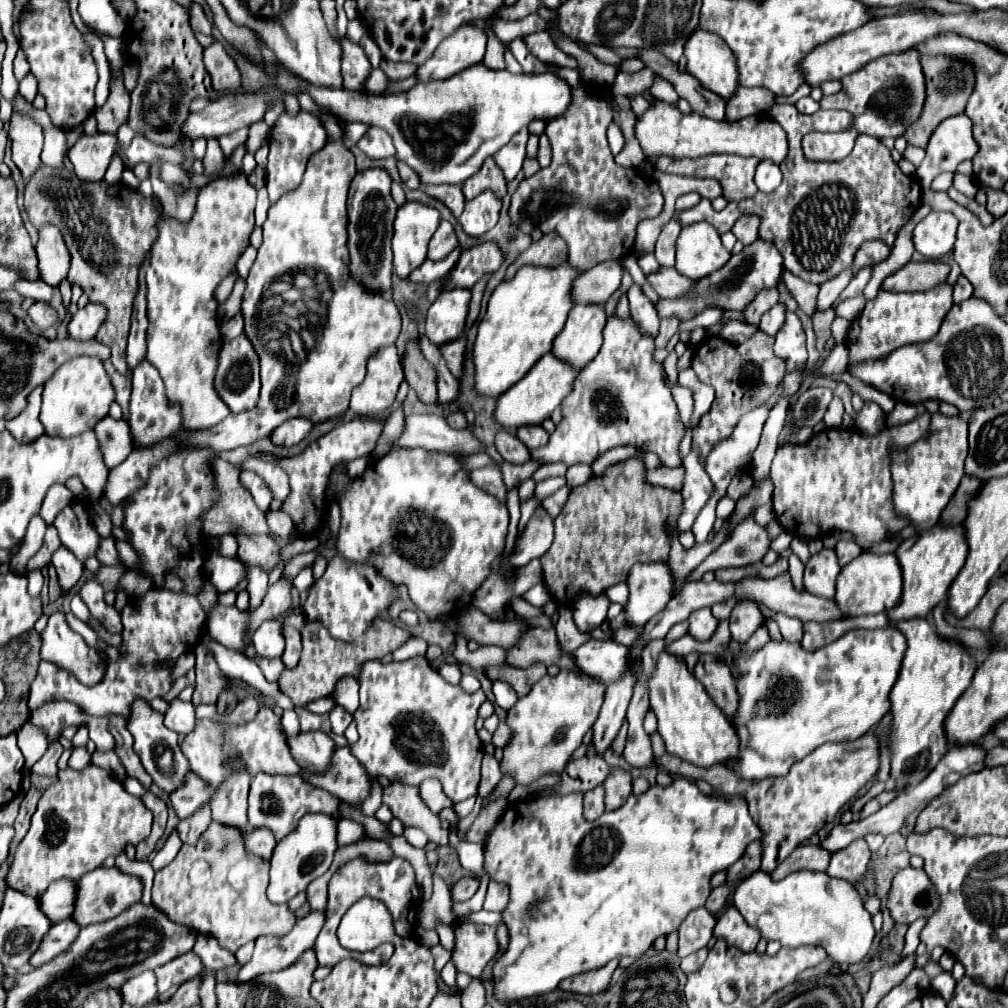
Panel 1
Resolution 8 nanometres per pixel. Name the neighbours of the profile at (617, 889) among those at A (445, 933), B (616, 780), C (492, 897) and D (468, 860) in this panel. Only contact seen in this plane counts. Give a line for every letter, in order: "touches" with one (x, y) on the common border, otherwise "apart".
A: apart
B: touches (621, 805)
C: touches (507, 890)
D: touches (484, 857)

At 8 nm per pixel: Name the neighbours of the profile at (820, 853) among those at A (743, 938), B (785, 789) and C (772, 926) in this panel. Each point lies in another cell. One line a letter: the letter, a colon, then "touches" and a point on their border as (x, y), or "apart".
A: apart
B: touches (784, 859)
C: touches (795, 871)

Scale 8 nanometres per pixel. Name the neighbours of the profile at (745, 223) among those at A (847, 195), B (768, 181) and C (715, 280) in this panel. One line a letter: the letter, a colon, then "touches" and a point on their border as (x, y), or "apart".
A: touches (759, 223)
B: apart
C: touches (752, 243)

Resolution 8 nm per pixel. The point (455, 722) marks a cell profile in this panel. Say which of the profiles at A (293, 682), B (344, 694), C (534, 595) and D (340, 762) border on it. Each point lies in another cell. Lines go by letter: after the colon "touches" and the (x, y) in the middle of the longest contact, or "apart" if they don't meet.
A: touches (365, 662)
B: touches (357, 694)
C: apart
D: touches (361, 762)

